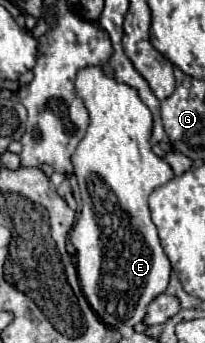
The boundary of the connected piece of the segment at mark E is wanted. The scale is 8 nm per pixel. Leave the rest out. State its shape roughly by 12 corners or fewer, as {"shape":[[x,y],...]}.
{"shape":[[99,67],[73,157],[69,233],[105,325],[133,327],[169,285],[147,199],[175,175],[151,111]]}

